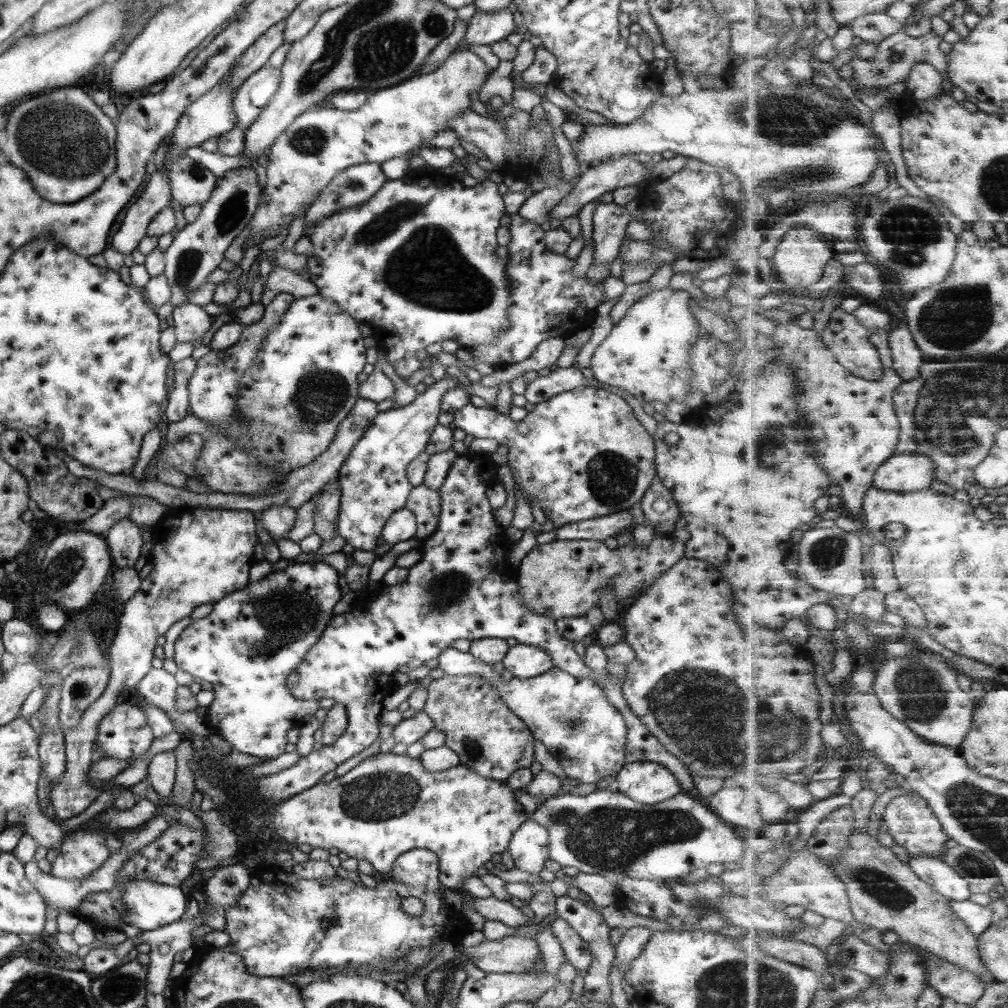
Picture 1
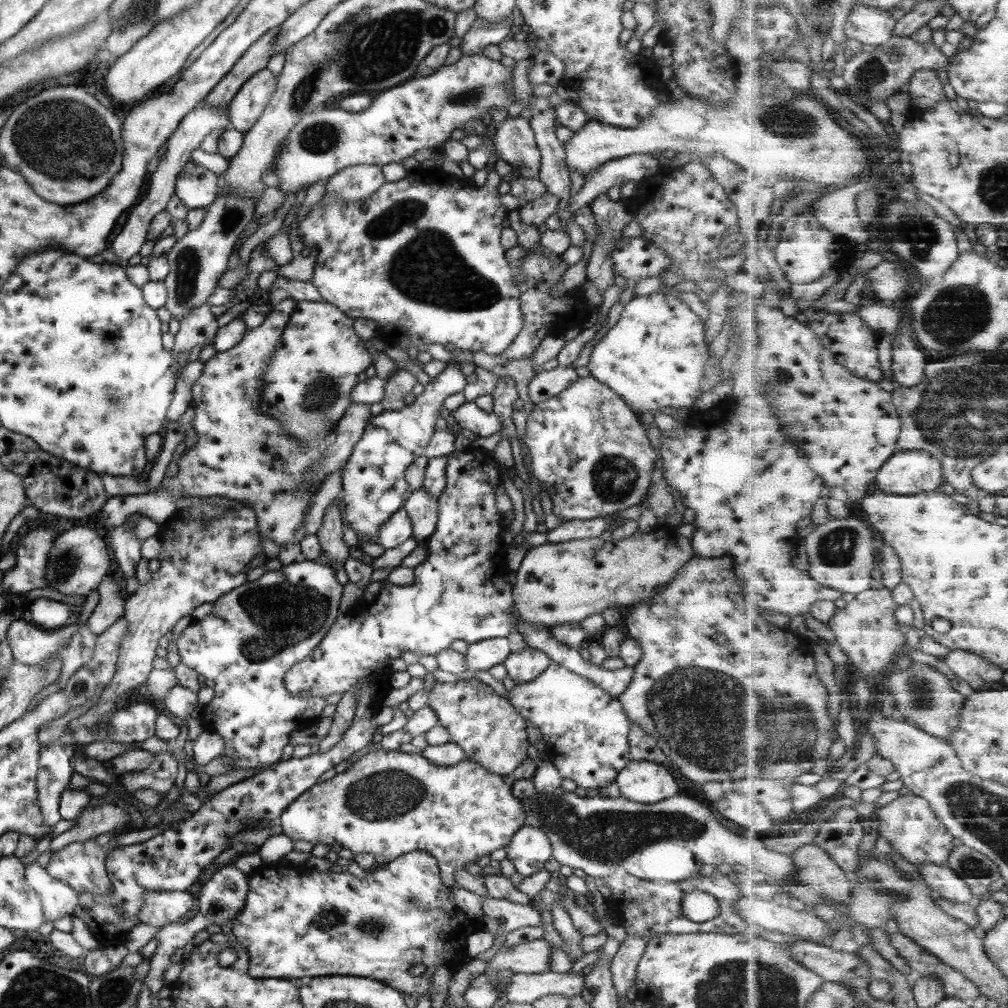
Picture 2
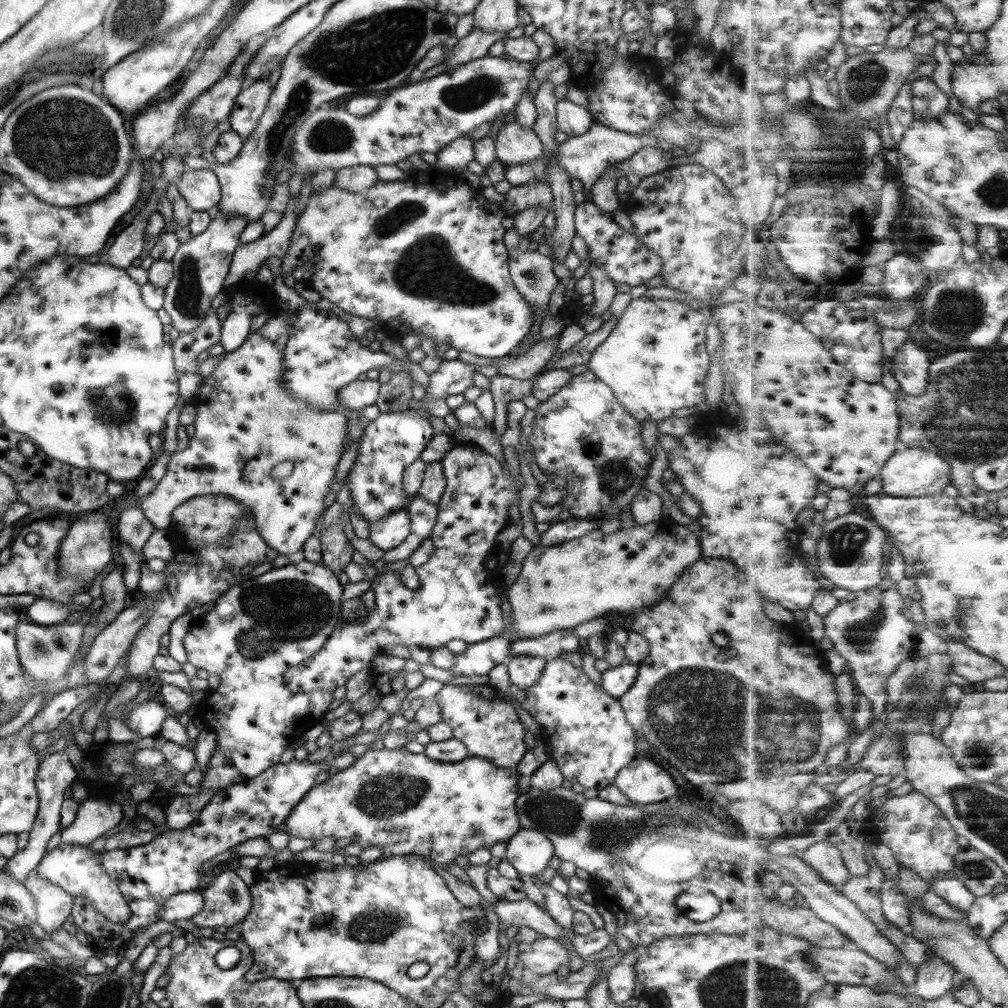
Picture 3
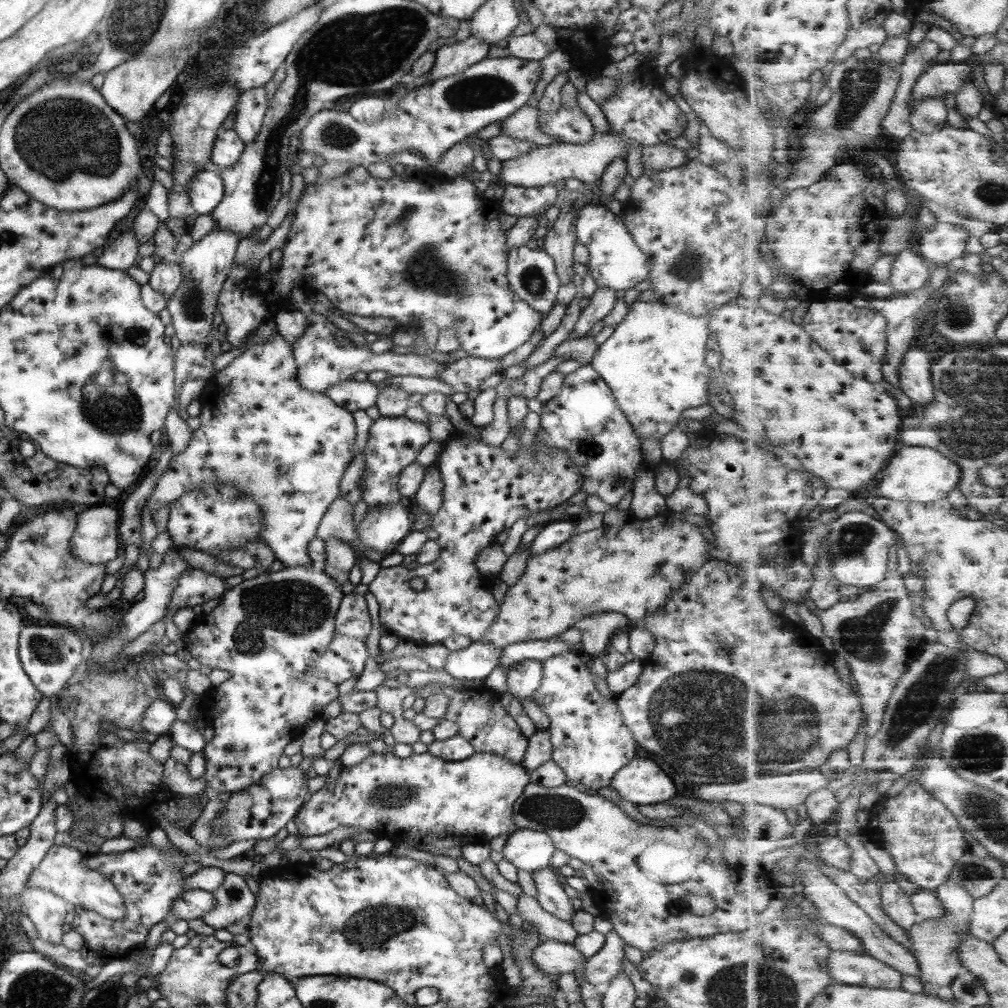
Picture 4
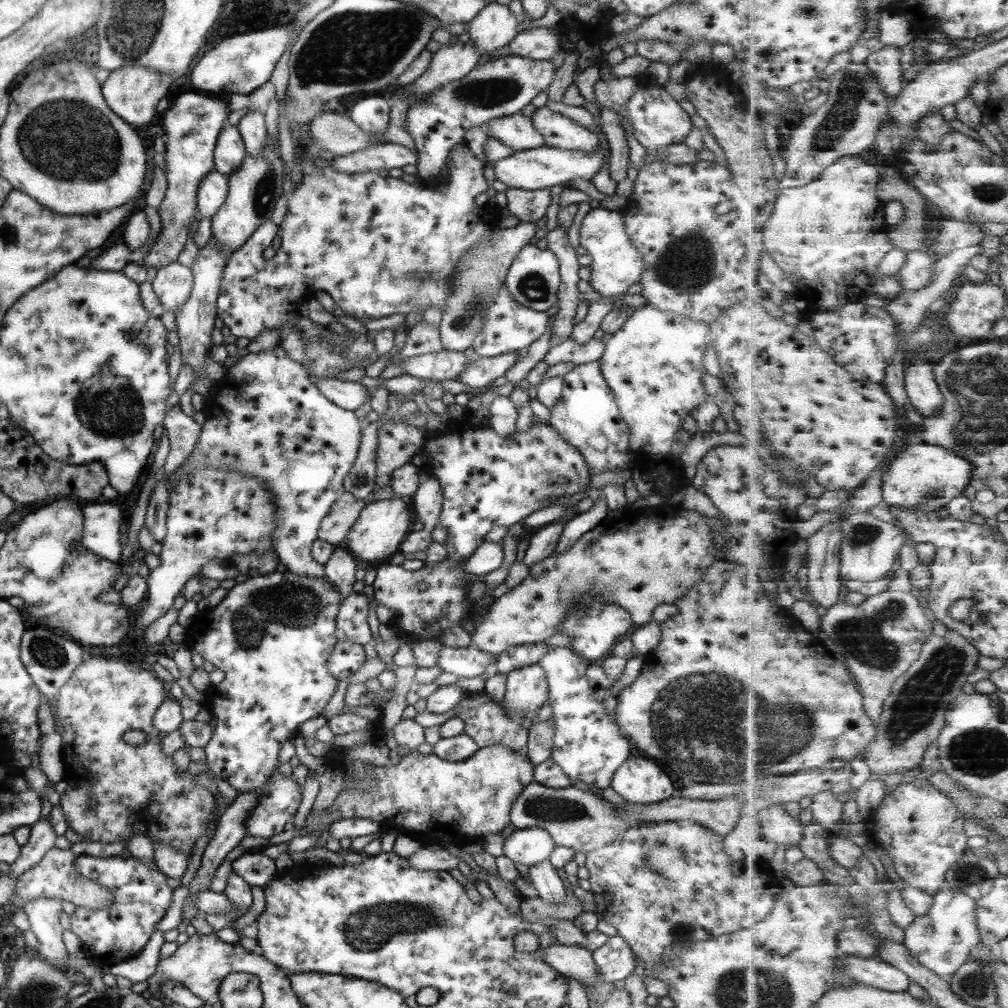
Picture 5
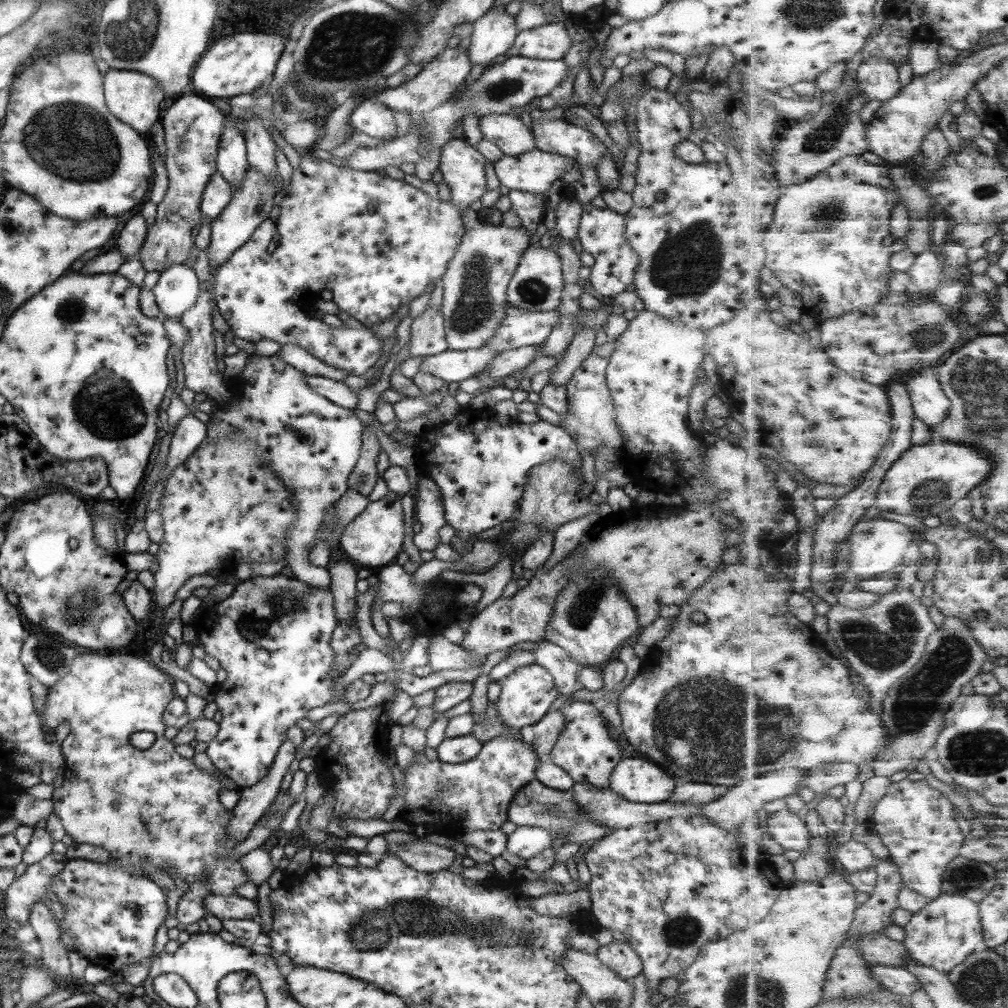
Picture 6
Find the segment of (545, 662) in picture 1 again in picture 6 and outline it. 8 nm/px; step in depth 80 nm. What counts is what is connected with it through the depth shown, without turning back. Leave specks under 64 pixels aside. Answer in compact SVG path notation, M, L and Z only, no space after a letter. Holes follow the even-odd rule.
M535 663L517 668L509 676L498 681L501 683L501 692L494 704L498 719L505 728L510 728L511 731L519 732L522 727L535 724L558 696L551 675L541 668L541 665Z

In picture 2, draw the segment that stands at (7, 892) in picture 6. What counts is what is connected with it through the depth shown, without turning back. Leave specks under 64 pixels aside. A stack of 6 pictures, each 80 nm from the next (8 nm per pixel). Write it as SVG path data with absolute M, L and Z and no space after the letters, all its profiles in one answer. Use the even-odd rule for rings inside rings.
M94 839L69 843L51 853L44 868L50 877L64 882L73 890L107 896L112 893L110 880L103 869L103 846Z

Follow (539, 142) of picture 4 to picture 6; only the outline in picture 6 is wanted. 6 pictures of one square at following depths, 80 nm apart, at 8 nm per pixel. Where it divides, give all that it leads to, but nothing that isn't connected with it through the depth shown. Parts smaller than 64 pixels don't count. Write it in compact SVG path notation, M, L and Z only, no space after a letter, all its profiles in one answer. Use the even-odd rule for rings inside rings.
M487 114L478 118L478 126L482 134L482 138L493 141L493 144L498 146L499 150L504 155L515 156L516 154L521 154L535 148L532 129L523 125L520 117L518 116L511 116L511 114Z

